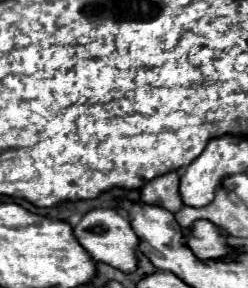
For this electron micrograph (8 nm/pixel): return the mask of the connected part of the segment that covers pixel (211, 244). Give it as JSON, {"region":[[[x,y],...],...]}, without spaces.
{"region":[[[194,221],[184,229],[184,237],[198,259],[228,259],[230,247],[224,243],[224,233],[210,221]]]}

